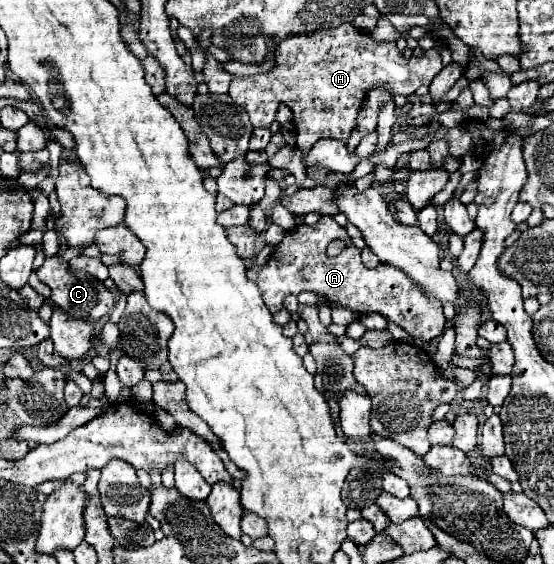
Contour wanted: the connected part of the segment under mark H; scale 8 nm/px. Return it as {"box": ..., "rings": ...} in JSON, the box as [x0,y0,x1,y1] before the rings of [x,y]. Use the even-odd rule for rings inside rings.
{"box":[230,24,442,152],"rings":[[[342,24],[338,28],[314,32],[310,36],[292,36],[284,40],[278,46],[278,58],[276,66],[270,72],[244,76],[244,78],[232,78],[230,82],[230,97],[235,104],[242,105],[248,113],[253,128],[268,128],[275,120],[278,104],[284,102],[292,110],[292,122],[296,130],[296,148],[302,152],[308,152],[312,144],[316,144],[320,138],[334,138],[334,140],[348,140],[350,132],[354,128],[354,120],[358,114],[358,108],[362,106],[362,100],[366,98],[368,90],[374,86],[386,86],[394,94],[410,96],[420,86],[428,86],[432,78],[442,70],[440,52],[436,48],[426,51],[422,58],[410,58],[406,60],[396,46],[396,40],[380,42],[374,40],[370,34],[358,34],[352,24]]]}

